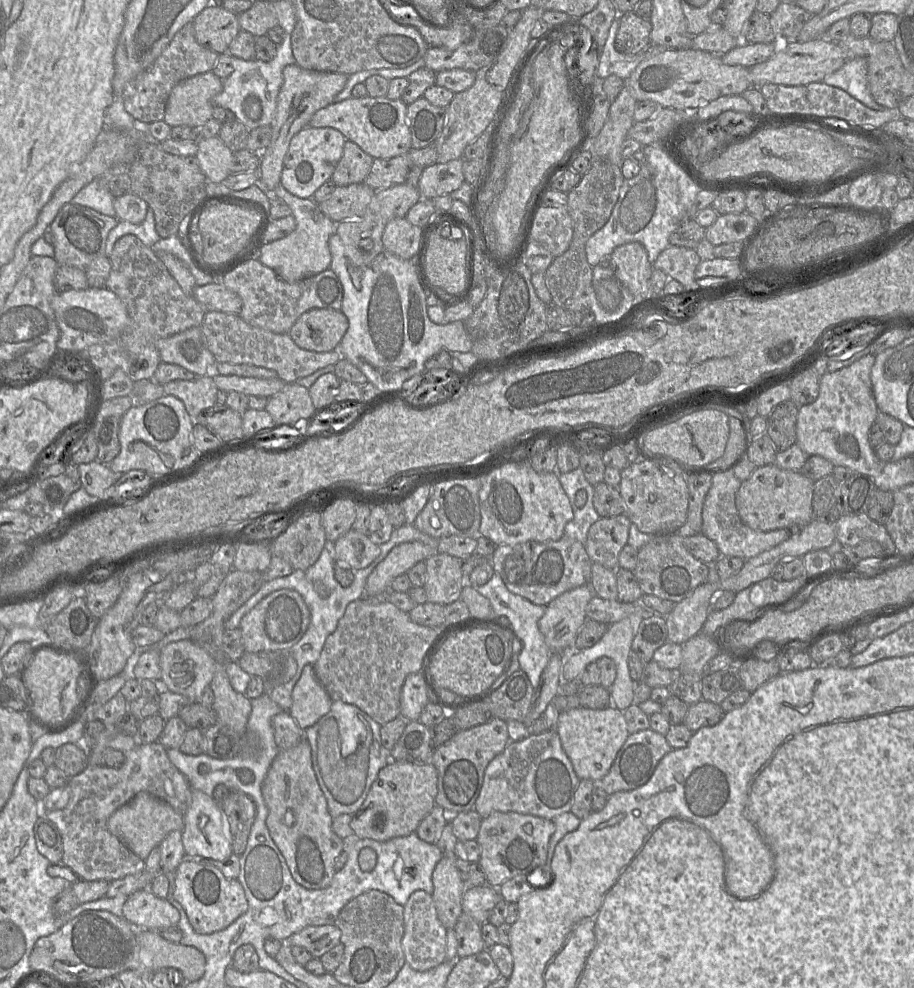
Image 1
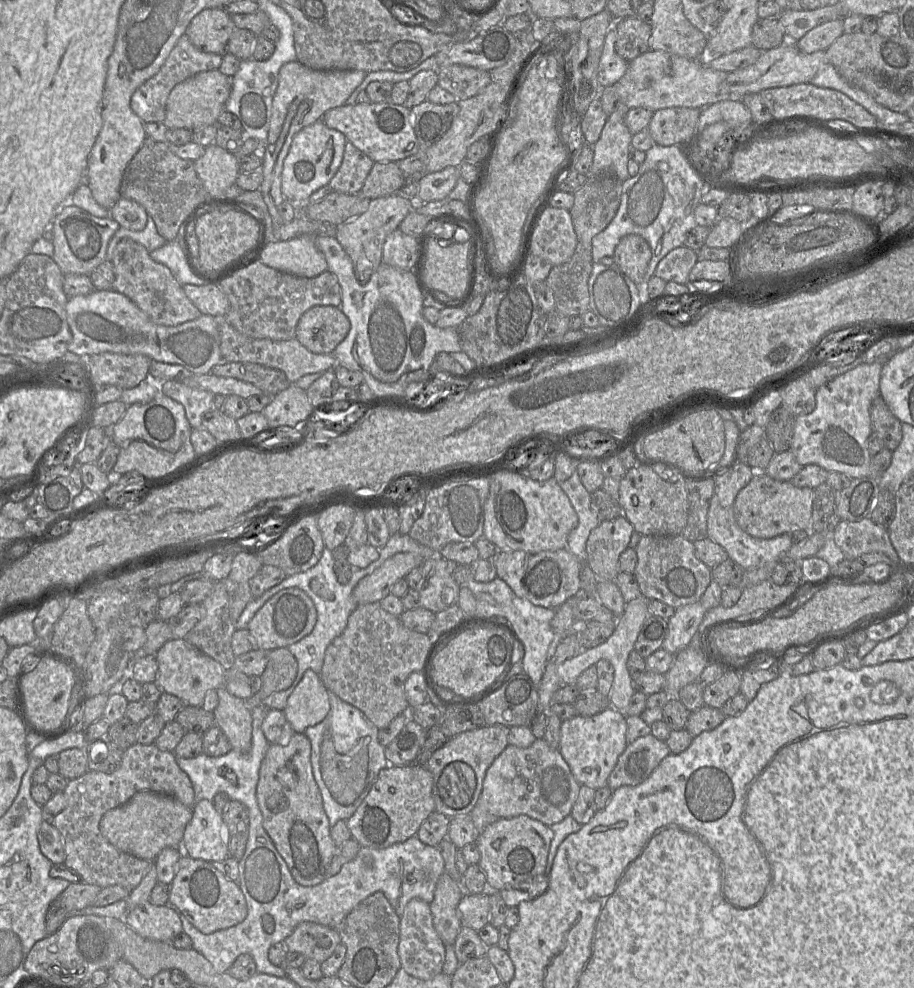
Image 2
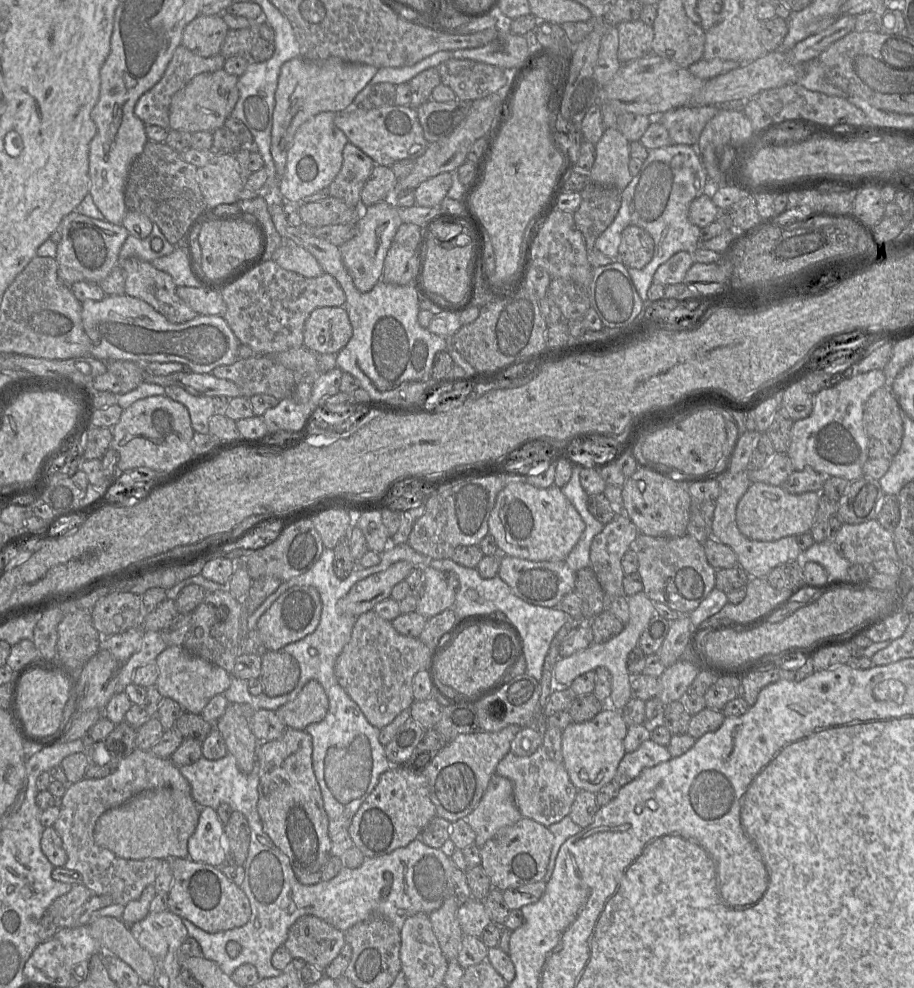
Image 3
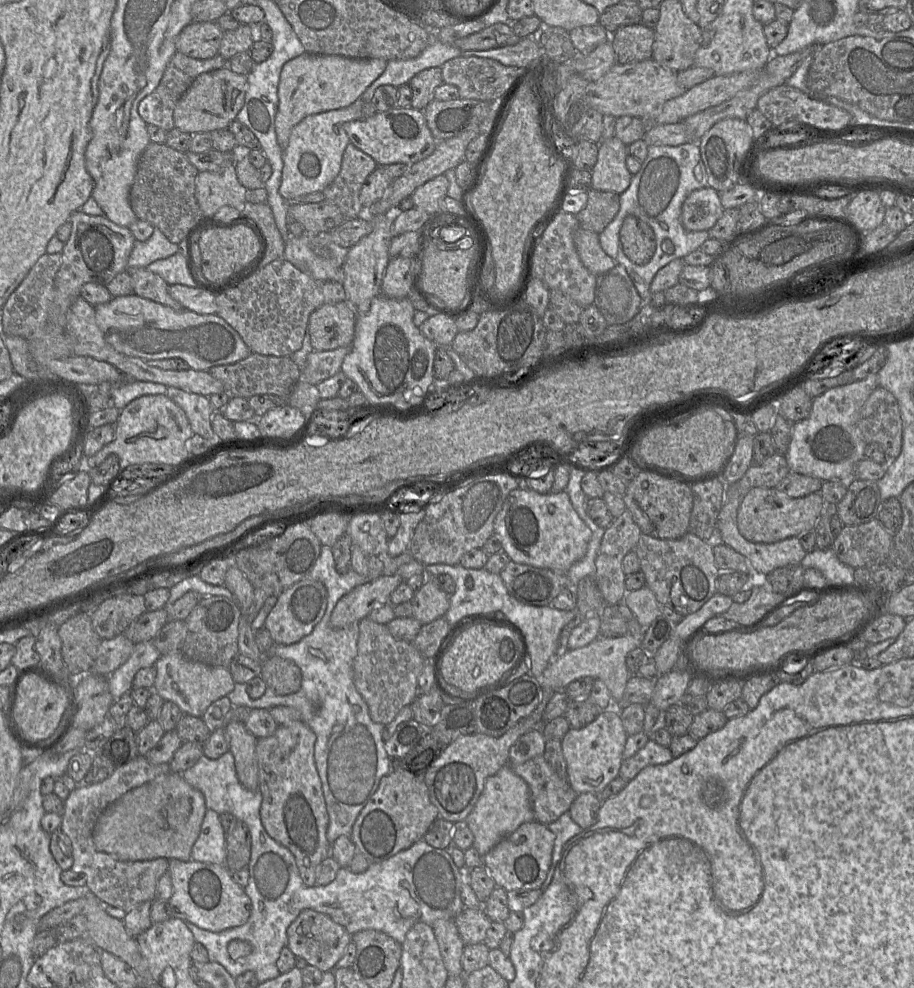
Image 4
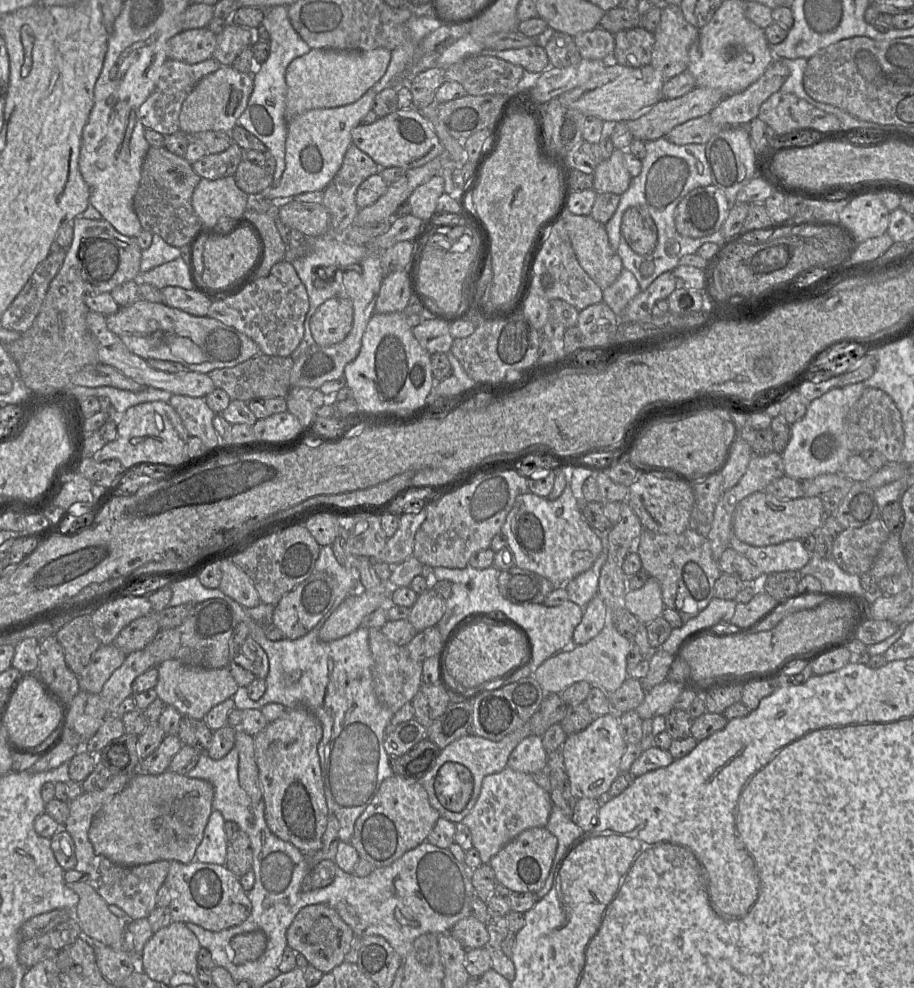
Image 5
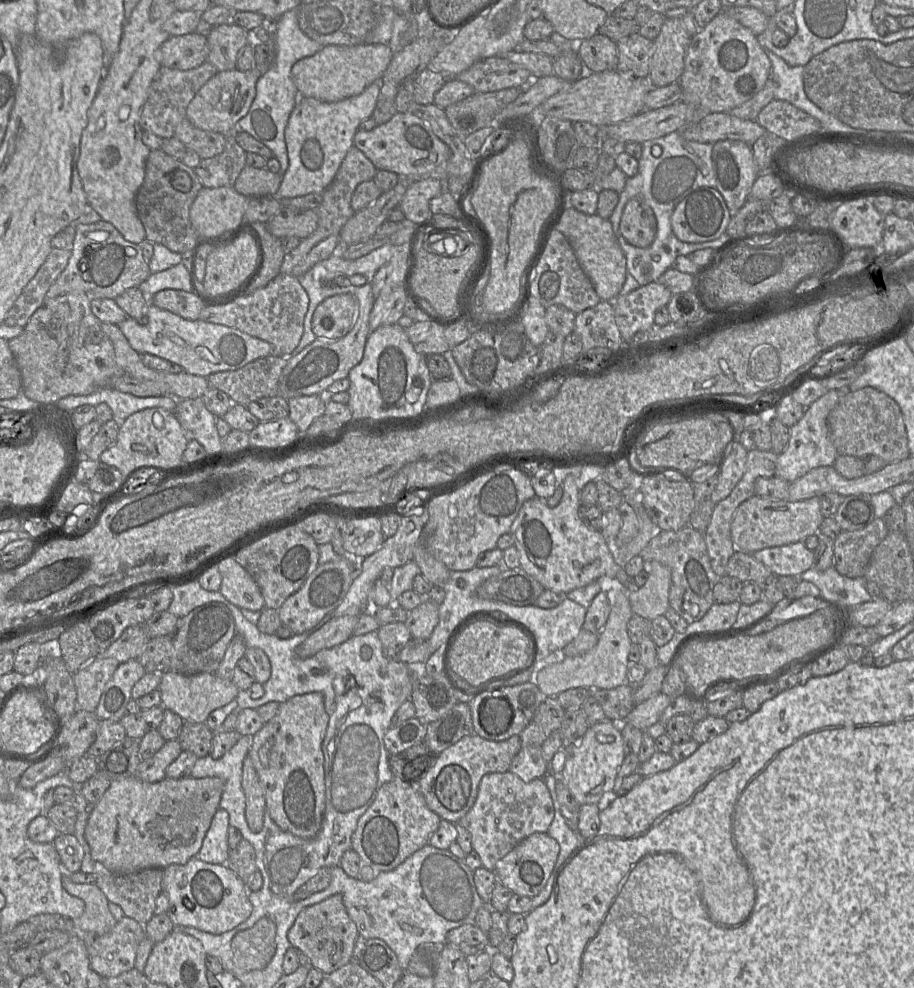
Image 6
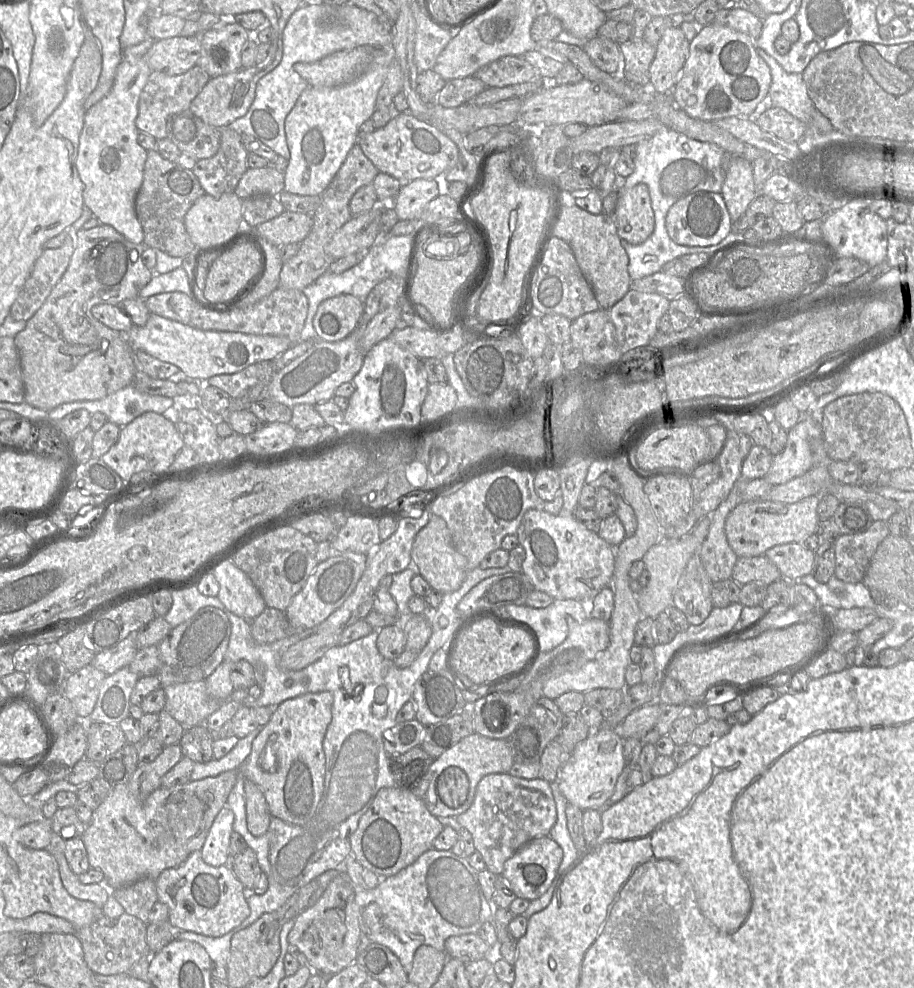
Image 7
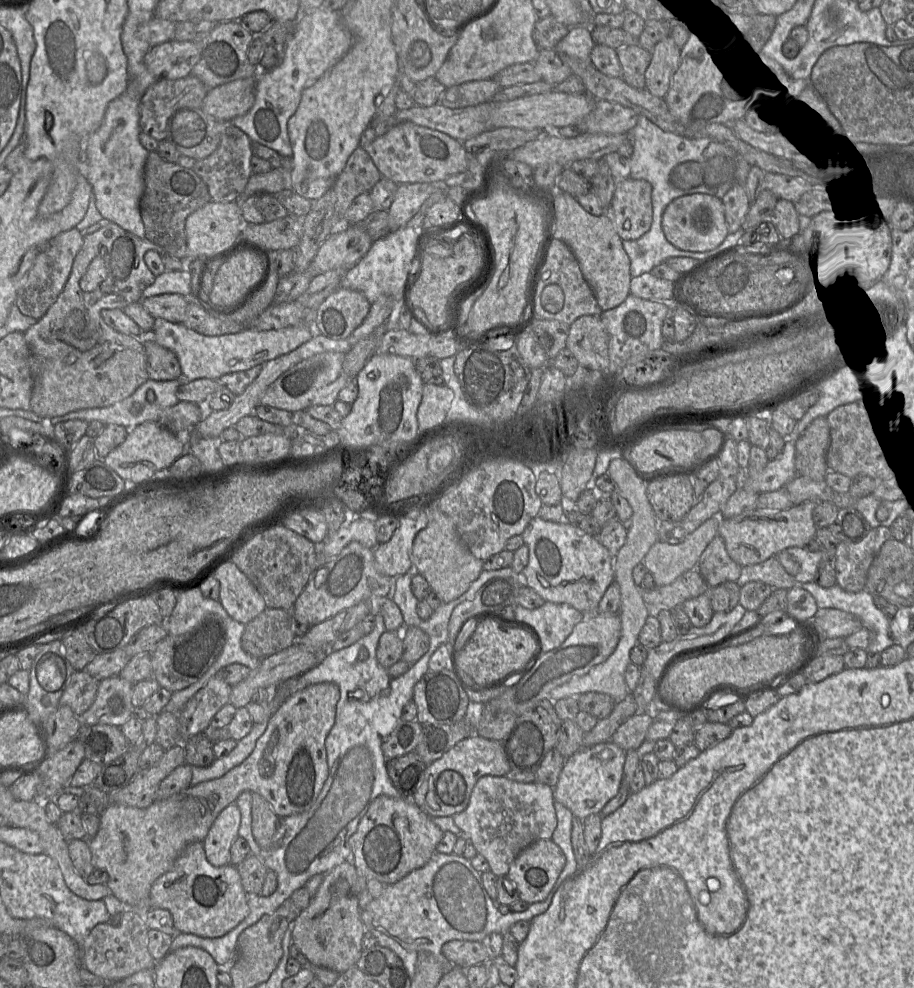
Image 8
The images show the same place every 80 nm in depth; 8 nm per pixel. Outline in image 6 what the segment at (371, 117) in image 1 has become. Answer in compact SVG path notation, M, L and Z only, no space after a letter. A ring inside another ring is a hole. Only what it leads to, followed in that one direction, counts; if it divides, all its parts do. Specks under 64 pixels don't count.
M397 112L389 121L371 130L358 129L353 145L362 151L378 170L397 173L401 178L423 178L438 167L445 167L451 155L449 147L431 130L430 126L417 116Z

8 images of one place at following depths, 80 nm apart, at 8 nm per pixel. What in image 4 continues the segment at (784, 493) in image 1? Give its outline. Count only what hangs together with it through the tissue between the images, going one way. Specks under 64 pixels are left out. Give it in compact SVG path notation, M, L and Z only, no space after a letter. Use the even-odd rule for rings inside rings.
M752 488L743 498L737 513L740 534L753 543L774 543L811 532L823 508L819 492L804 497L791 498L776 488Z

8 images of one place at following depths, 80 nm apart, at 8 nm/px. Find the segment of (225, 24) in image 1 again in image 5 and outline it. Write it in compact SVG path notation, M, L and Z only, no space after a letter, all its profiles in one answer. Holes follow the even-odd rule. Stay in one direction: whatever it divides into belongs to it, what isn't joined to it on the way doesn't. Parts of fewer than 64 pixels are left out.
M207 27L183 30L167 42L167 58L196 64L212 57L217 35Z

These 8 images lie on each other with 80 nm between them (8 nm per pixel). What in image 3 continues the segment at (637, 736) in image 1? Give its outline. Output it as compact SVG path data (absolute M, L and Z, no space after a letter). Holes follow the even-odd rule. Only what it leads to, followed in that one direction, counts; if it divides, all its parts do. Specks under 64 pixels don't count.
M648 739L636 750L625 753L611 782L624 786L637 778L644 769L657 766L671 758L673 757L667 747Z

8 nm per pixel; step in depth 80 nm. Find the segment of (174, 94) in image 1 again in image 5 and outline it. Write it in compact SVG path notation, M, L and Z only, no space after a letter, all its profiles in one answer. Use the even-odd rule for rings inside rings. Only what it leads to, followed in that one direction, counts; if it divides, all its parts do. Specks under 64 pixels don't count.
M221 66L204 76L184 100L179 114L179 131L193 135L204 131L231 132L247 107L253 90L253 73L241 73L231 66Z

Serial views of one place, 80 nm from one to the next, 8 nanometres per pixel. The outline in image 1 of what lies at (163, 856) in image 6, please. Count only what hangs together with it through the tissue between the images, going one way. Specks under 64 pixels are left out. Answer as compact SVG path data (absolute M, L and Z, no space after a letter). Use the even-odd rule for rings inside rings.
M142 791L137 793L129 802L119 807L107 820L107 828L128 849L146 860L153 848L160 845L163 839L172 831L184 827L184 816L177 812L166 801Z

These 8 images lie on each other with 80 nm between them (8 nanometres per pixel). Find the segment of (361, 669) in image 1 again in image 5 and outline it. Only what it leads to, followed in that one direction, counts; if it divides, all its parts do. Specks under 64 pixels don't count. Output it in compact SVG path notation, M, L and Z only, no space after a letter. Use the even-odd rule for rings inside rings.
M378 628L369 629L369 648L373 658L373 690L377 700L396 713L406 703L411 703L420 689L422 663L413 660L405 646L390 641Z

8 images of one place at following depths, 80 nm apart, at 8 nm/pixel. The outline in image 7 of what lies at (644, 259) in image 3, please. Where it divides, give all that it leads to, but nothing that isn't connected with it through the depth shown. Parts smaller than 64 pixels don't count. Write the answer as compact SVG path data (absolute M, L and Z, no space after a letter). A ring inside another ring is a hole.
M646 184L618 188L614 223L619 238L632 245L642 244L651 236L655 228L655 216Z

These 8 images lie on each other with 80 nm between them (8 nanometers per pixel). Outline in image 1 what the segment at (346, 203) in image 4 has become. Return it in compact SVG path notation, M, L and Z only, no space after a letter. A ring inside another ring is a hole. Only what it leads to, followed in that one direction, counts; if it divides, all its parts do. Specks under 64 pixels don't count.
M346 140L343 155L334 170L331 180L336 186L364 182L370 172L373 159L356 143Z

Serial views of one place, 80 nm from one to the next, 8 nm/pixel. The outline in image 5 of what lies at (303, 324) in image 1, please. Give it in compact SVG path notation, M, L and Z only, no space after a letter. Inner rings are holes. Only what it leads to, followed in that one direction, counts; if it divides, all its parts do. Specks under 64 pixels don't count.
M347 296L326 300L311 317L310 329L315 343L327 347L342 342L352 329L353 319L353 304Z

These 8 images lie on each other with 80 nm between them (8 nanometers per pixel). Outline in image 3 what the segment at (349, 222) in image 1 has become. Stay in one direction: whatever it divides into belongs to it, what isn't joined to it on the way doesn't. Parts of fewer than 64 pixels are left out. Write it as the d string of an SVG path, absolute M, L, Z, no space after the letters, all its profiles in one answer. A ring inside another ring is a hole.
M384 200L368 207L360 203L358 218L354 223L355 235L339 248L342 261L355 287L360 292L368 292L382 279L387 252L393 243L398 227L402 224L400 209L390 200Z

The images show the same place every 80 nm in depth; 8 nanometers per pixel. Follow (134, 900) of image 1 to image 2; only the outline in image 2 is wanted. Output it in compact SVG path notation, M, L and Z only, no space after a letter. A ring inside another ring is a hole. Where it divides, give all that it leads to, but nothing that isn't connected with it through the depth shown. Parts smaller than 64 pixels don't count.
M150 901L128 910L124 921L137 934L151 940L171 942L184 932L175 910L167 905L153 905Z

